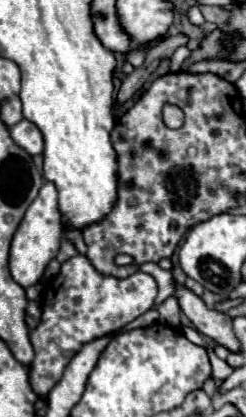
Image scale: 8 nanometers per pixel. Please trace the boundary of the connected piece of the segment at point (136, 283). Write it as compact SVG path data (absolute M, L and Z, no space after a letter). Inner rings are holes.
M77 254L77 256L69 258L67 262L63 262L57 275L61 275L57 278L57 282L59 282L57 287L53 284L46 285L41 322L31 332L31 344L35 344L35 372L33 372L33 366L31 366L29 368L29 384L31 384L33 392L39 394L41 398L45 398L51 392L51 388L61 380L63 370L67 368L71 358L87 342L91 342L95 338L101 338L101 336L107 336L107 334L119 330L121 326L125 326L127 322L135 320L137 316L145 314L149 308L155 306L155 296L157 296L157 292L155 292L157 282L153 280L153 276L143 274L143 272L135 272L135 274L131 274L127 278L103 276L101 272L97 272L93 268L89 258L83 256L83 254Z

